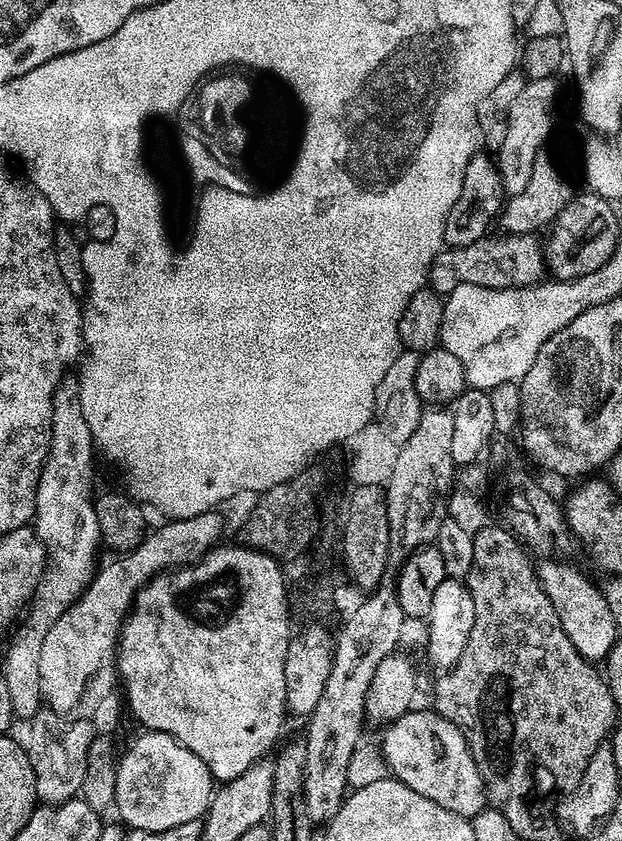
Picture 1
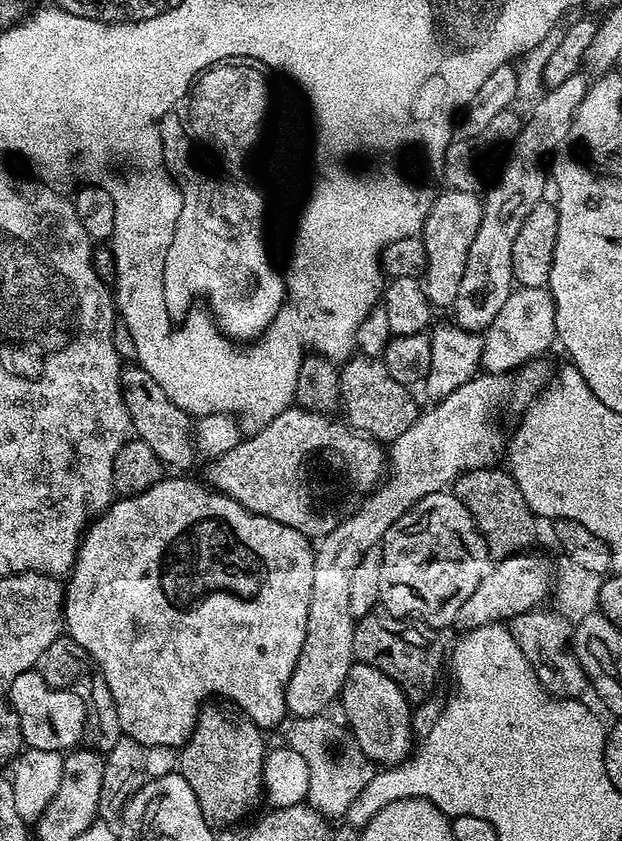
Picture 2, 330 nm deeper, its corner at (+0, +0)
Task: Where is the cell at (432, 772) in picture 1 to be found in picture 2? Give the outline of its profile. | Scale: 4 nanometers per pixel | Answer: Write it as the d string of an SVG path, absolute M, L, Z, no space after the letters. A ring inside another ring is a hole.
M353 663L338 700L339 703L344 703L344 716L352 727L352 736L356 739L362 755L377 760L380 763L377 765L395 766L413 751L414 712L400 685L393 682L389 676L369 664Z

